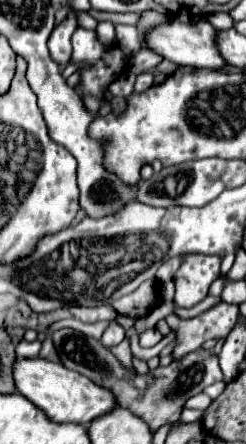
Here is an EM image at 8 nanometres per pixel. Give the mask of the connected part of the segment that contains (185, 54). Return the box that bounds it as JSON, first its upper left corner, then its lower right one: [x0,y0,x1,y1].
[146,20,226,70]

